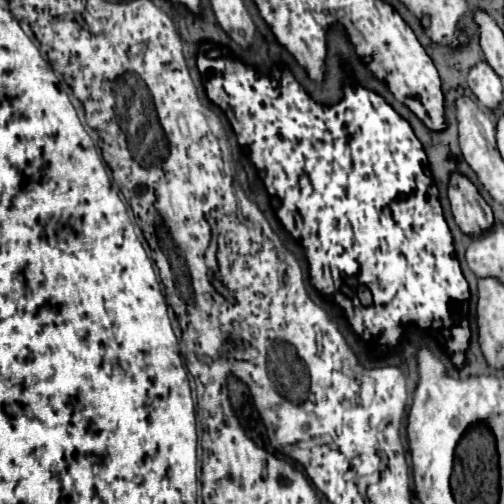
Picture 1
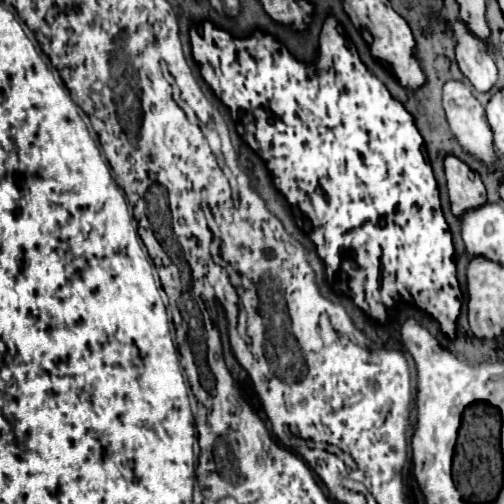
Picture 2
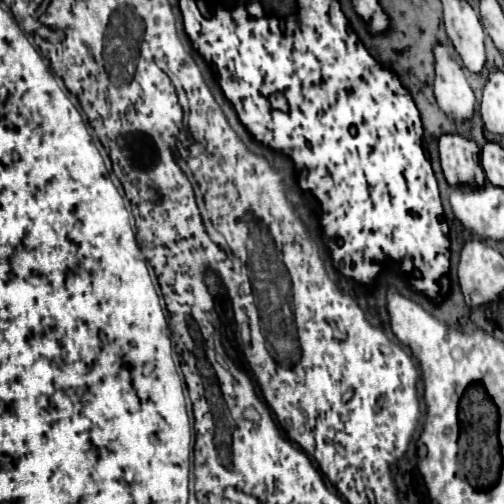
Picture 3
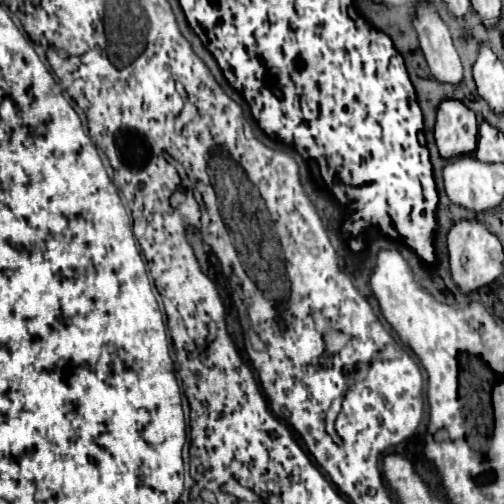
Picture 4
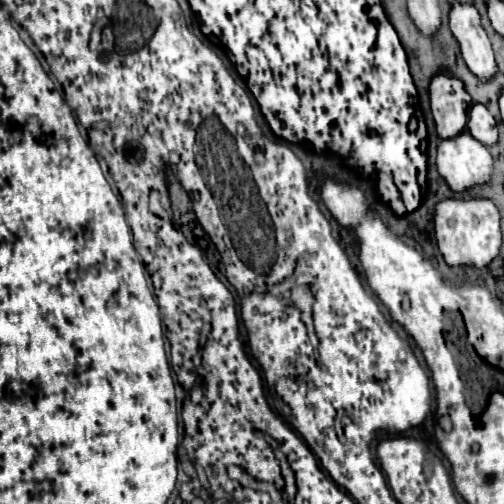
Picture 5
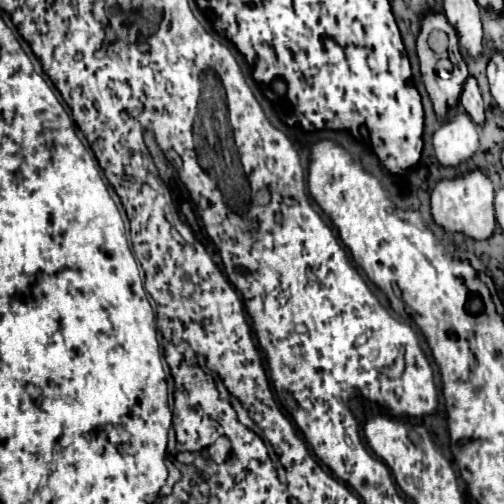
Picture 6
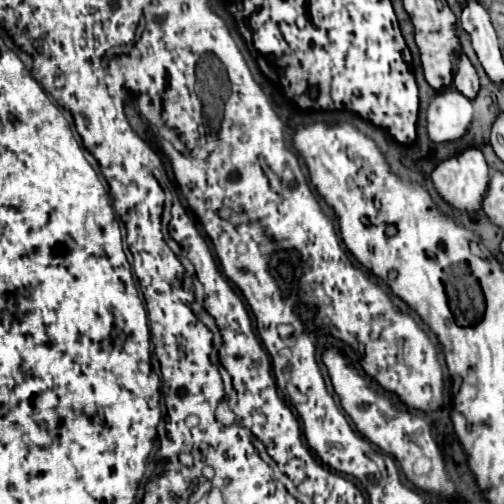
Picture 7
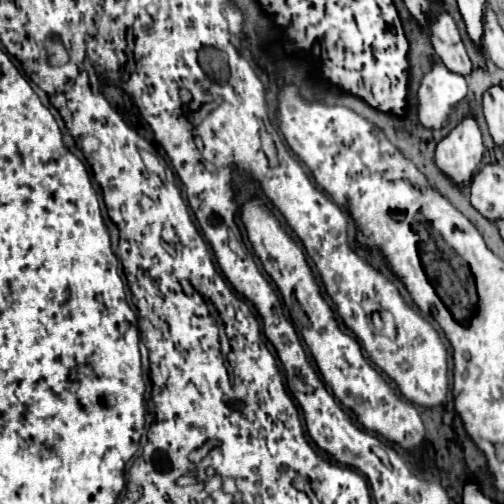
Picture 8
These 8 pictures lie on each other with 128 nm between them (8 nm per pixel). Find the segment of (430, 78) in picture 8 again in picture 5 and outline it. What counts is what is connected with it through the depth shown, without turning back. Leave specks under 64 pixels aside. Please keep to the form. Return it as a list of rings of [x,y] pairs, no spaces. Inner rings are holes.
[[[470,132],[440,140],[438,172],[452,192],[466,194],[478,184],[490,184],[494,178],[494,158],[482,144],[472,140]]]

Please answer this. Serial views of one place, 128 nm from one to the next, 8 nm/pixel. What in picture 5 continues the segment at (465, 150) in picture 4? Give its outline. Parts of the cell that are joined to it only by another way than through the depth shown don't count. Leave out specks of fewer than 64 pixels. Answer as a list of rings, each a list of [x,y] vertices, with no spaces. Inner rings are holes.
[[[436,76],[436,80],[432,80],[430,84],[430,102],[436,132],[442,140],[456,138],[466,130],[468,112],[474,102],[460,80]]]

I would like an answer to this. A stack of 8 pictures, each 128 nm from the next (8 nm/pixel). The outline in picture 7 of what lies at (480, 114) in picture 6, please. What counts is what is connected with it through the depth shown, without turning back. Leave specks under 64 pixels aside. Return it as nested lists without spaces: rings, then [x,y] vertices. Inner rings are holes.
[[[466,54],[458,56],[456,62],[456,72],[454,72],[454,88],[464,94],[468,100],[474,100],[478,96],[478,74],[474,70],[474,66],[470,64],[470,60],[466,58]]]

